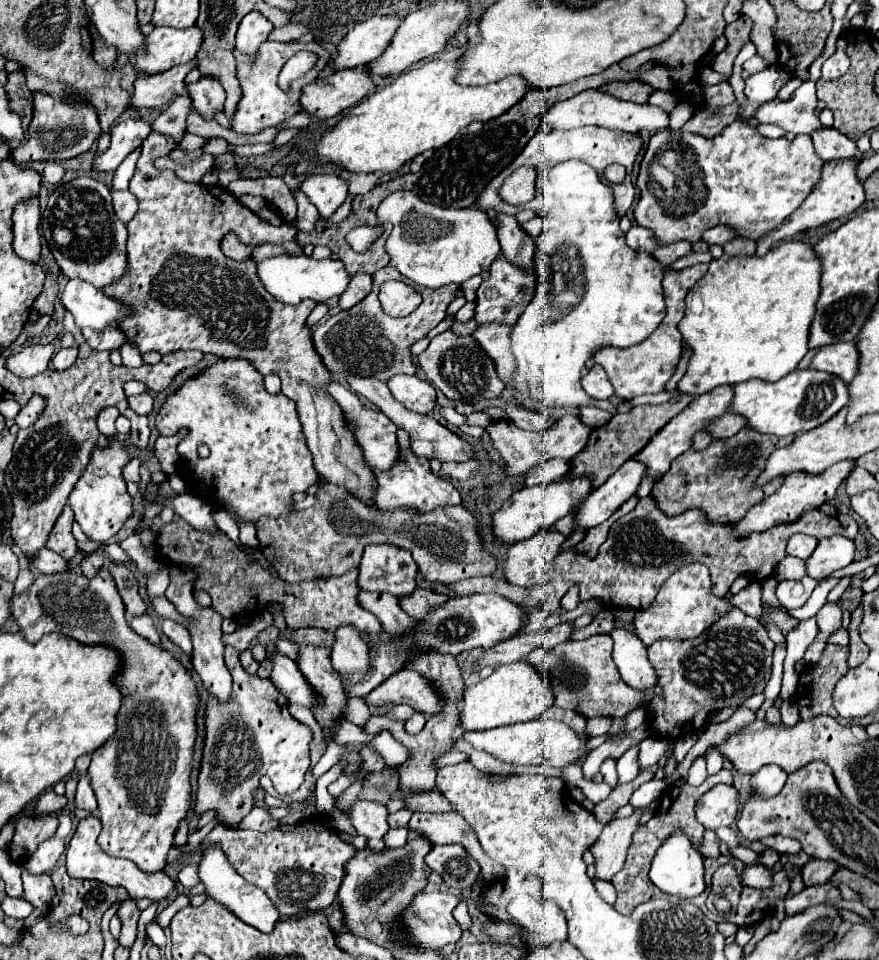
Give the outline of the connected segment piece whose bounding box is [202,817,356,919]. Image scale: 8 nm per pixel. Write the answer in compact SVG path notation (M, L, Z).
M328 817L306 819L296 827L296 831L270 829L266 833L256 833L252 829L230 829L228 825L218 825L202 841L202 847L208 843L218 843L224 849L234 869L272 899L282 919L306 911L328 909L344 881L346 861L356 853L356 847L340 839L338 831L332 829Z

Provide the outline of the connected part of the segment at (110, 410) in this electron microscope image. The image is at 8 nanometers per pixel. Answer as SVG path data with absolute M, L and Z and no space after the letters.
M106 407L106 409L102 409L102 411L100 411L100 415L98 415L96 423L98 423L98 429L100 429L100 433L102 433L102 435L106 435L106 437L114 437L114 435L116 435L114 421L116 421L116 417L118 417L118 415L120 415L120 413L118 413L118 409L116 409L116 407Z

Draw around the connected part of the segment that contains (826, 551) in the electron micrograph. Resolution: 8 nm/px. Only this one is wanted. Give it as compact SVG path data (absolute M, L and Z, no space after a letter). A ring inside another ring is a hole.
M842 535L826 537L818 541L816 551L808 559L808 575L814 579L826 579L834 571L848 567L856 557L856 545Z

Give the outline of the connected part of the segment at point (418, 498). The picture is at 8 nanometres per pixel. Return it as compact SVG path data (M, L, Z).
M408 451L406 463L398 461L392 471L374 473L374 475L376 475L376 481L378 481L376 503L384 511L410 509L414 513L430 513L438 505L462 505L462 497L460 497L458 489L440 481L440 479L436 479L430 471L430 463L422 457L414 457L412 451Z

